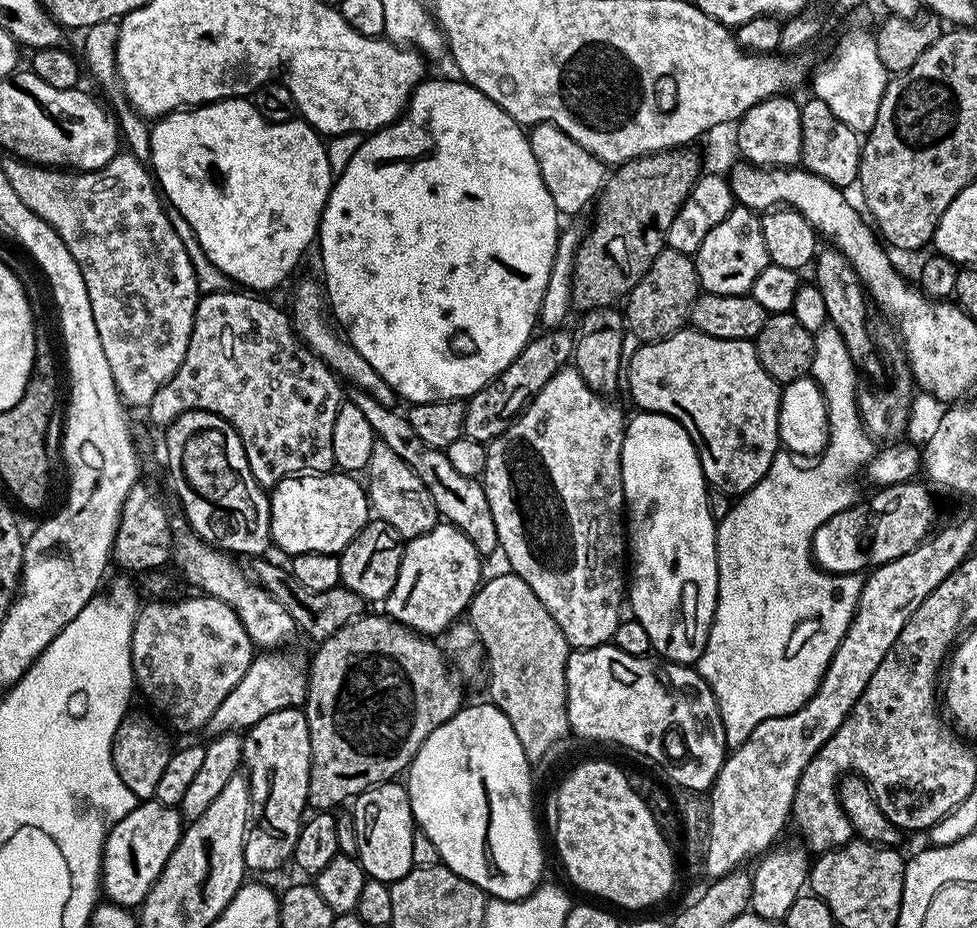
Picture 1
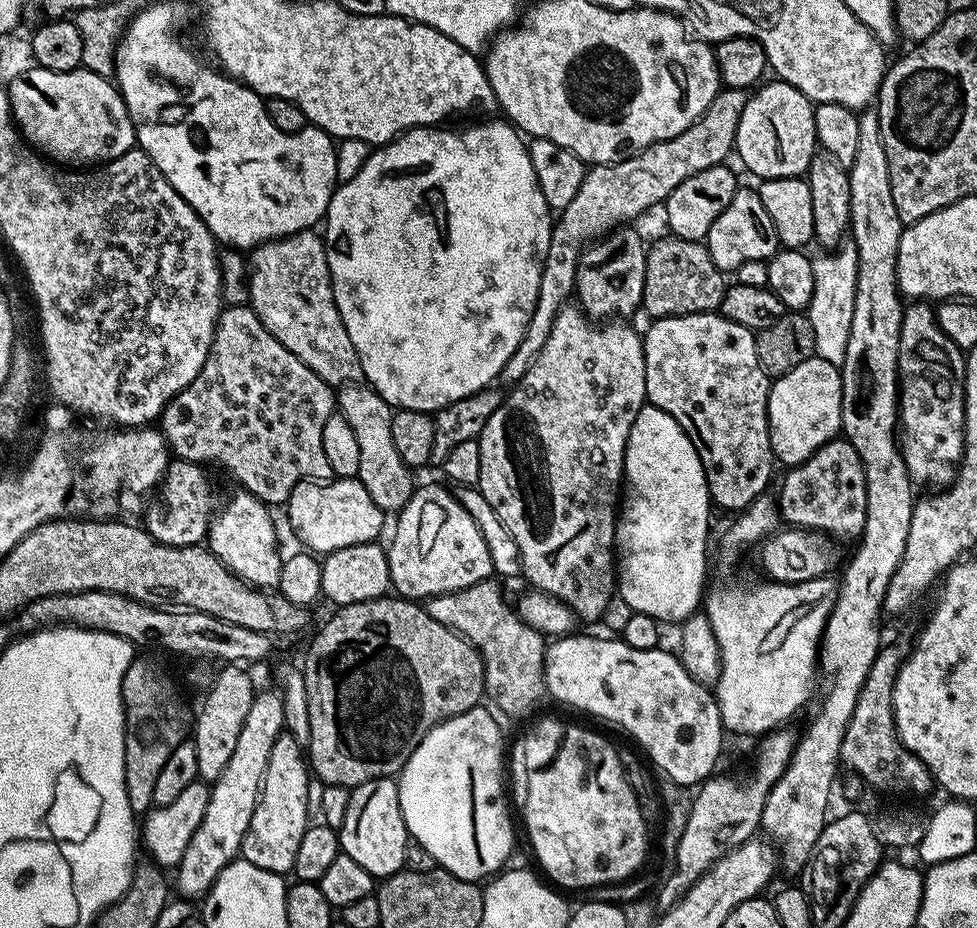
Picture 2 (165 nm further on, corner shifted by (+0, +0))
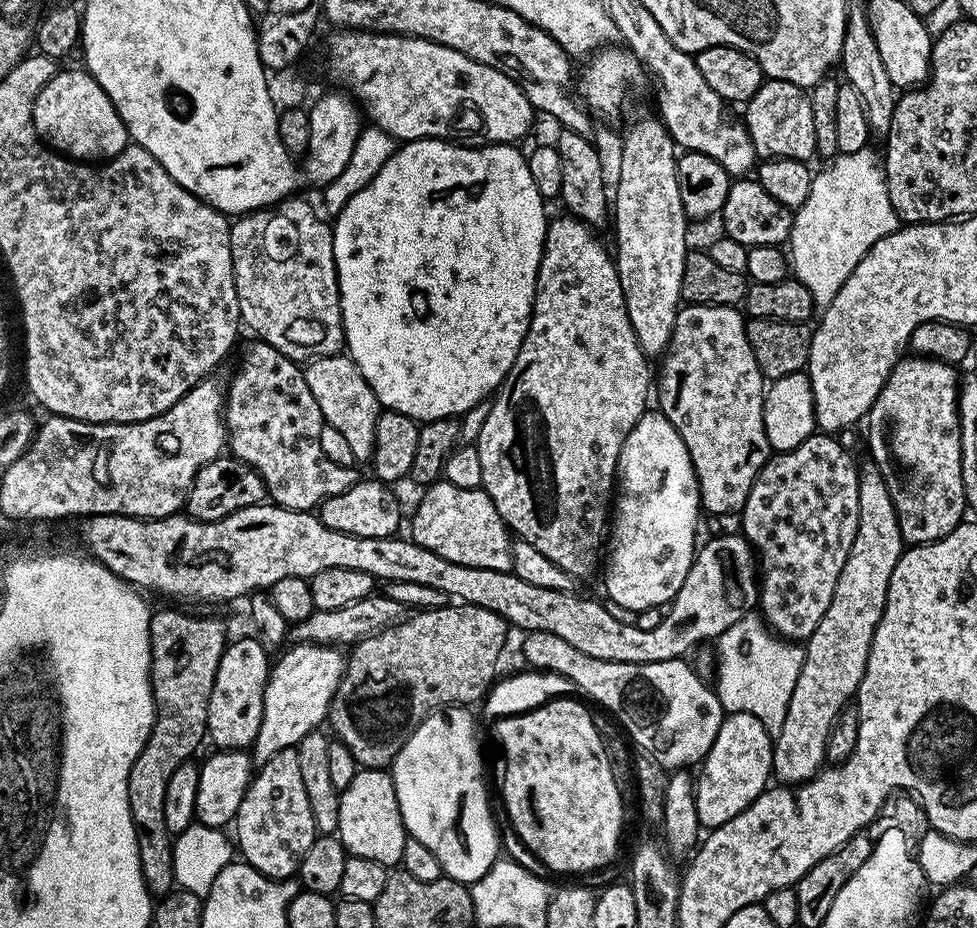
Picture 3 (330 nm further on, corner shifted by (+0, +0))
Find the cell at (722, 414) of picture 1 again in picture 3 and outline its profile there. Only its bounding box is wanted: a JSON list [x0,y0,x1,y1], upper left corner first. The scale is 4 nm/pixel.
[659,303,770,516]

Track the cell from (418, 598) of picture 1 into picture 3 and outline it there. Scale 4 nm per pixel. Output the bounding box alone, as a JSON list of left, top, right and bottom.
[410,478,513,571]

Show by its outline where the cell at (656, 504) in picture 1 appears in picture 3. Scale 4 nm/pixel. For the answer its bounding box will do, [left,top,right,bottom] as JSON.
[603,411,702,614]

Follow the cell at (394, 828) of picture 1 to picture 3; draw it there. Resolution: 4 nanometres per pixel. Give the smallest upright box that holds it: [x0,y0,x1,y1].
[338,768,406,866]

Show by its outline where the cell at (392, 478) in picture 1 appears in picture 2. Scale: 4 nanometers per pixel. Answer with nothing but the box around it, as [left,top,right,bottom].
[338,383,414,514]

